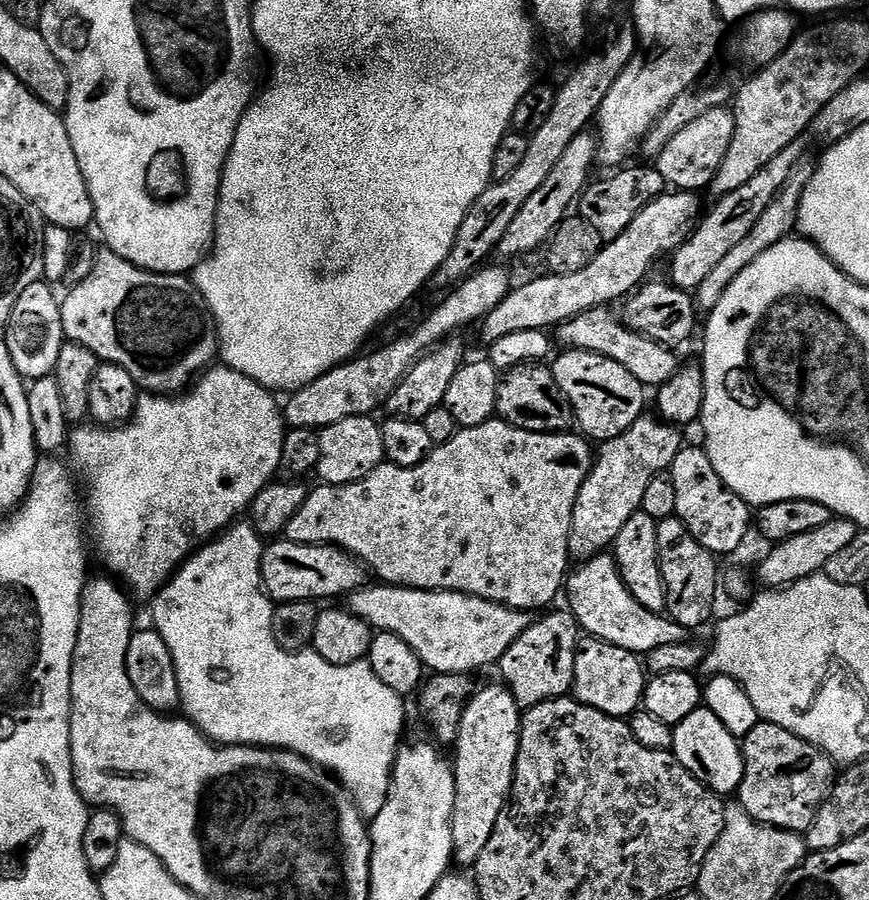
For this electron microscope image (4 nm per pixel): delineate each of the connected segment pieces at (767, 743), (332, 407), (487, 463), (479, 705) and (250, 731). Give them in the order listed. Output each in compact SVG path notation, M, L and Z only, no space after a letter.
M763 722L756 723L748 729L742 738L744 754L744 773L738 789L738 803L744 807L746 814L760 824L769 824L772 828L781 828L787 832L807 833L814 822L816 811L821 802L828 797L834 783L834 765L823 750L815 748L810 742L790 734L790 730L782 730L782 726L774 726Z
M483 267L468 279L455 285L451 291L453 293L442 301L413 332L406 333L401 340L386 345L381 352L372 352L369 356L357 355L355 358L339 364L337 368L332 368L326 374L322 374L317 380L307 384L306 387L291 393L287 397L288 405L285 403L282 408L285 425L288 428L315 428L319 430L326 426L334 426L334 422L342 422L351 416L372 416L376 414L379 408L381 411L387 405L390 394L394 394L394 390L402 382L402 378L406 378L406 374L424 357L426 352L432 351L437 344L455 337L459 333L456 332L459 328L468 328L471 324L473 326L479 325L484 317L490 314L490 310L494 310L494 306L498 306L498 302L502 302L502 298L508 296L510 283L508 284L507 270L488 267Z
M493 418L493 419L490 419L490 420L488 420L488 421L486 421L486 423L485 423L485 424L483 424L483 425L482 425L482 426L478 426L478 427L477 427L477 428L460 428L460 429L459 429L459 431L457 431L457 434L456 434L456 436L455 436L455 437L454 437L454 438L450 438L450 442L446 442L446 443L445 443L445 444L441 444L441 445L439 445L439 446L436 446L436 447L433 447L433 449L432 449L432 452L431 452L431 454L429 454L429 456L427 456L427 458L425 458L425 460L424 460L424 461L422 461L422 462L421 462L421 464L419 464L419 465L418 465L418 466L414 466L414 467L413 467L413 468L399 468L399 467L398 467L398 466L397 466L397 464L389 464L389 463L387 463L387 462L385 462L385 463L383 463L383 464L381 464L381 465L380 465L380 467L378 467L378 468L376 468L376 469L375 469L375 470L374 470L374 471L373 471L373 472L371 472L371 473L370 473L370 474L369 474L369 475L368 475L368 476L367 476L367 477L366 477L366 479L365 479L365 480L359 480L359 481L358 481L358 482L354 482L354 483L353 483L353 484L345 484L345 485L342 485L342 484L330 484L330 485L327 485L327 486L319 486L319 487L320 487L320 488L316 488L316 489L315 489L315 488L314 488L314 487L313 487L313 488L312 488L312 489L311 489L311 491L309 491L309 493L308 493L308 497L307 497L307 498L306 498L306 502L305 502L305 503L304 503L304 505L303 505L303 506L302 506L302 510L298 510L298 514L294 514L294 518L293 518L293 519L292 519L292 521L291 521L291 522L290 522L290 526L289 526L289 527L288 527L288 530L287 530L287 533L286 533L286 536L287 536L287 539L290 539L290 540L293 540L293 541L294 541L294 542L298 542L298 543L299 543L299 544L330 544L330 545L332 545L332 547L333 547L333 548L343 548L343 549L344 549L344 551L345 551L345 552L349 552L349 553L350 553L350 555L352 555L352 556L355 556L355 557L356 557L356 559L357 559L357 560L359 560L359 561L360 561L360 563L361 563L361 564L363 564L363 565L364 565L364 567L365 567L365 569L368 569L368 570L371 570L371 571L372 571L372 568L373 568L373 570L374 570L374 571L376 571L376 577L375 577L375 579L376 579L376 580L377 580L377 581L380 581L380 582L383 582L383 583L386 583L386 584L399 584L399 585L400 585L400 587L401 587L401 588L421 588L421 589L422 589L422 590L426 590L426 591L427 591L427 592L465 592L465 593L466 593L466 594L470 594L470 595L471 595L471 596L477 596L477 597L478 597L478 598L486 598L486 599L487 599L487 600L489 600L489 601L490 601L490 602L498 602L498 603L499 603L499 604L505 604L505 606L506 606L506 607L508 607L508 608L517 608L517 609L518 609L518 610L522 610L522 611L523 611L523 612L530 612L530 613L535 613L535 612L536 612L536 611L537 611L537 609L536 609L536 608L544 608L544 607L545 607L545 608L544 608L544 609L547 609L547 608L548 608L548 607L549 607L549 606L552 606L552 605L548 605L548 606L547 606L547 604L552 604L552 603L554 603L554 602L555 602L555 600L556 600L556 595L558 595L558 594L559 594L559 592L560 592L560 595L561 595L561 592L562 592L562 589L563 589L563 588L564 588L564 587L565 587L565 584L566 584L566 577L567 577L567 575L568 575L568 573L569 573L569 571L570 571L570 557L569 557L569 555L568 555L568 543L569 543L569 542L570 542L570 518L571 518L571 517L572 517L572 511L573 511L573 510L574 510L574 502L575 502L575 501L576 501L576 499L577 499L577 498L578 498L578 490L582 490L582 482L586 482L586 478L587 478L587 477L588 477L588 475L589 475L589 474L590 474L590 470L591 470L591 469L592 469L592 461L593 461L593 459L594 459L594 448L591 448L591 446L592 446L592 447L593 447L593 445L592 445L592 444L591 444L591 443L589 443L589 441L588 441L588 440L587 440L587 439L585 439L585 437L584 437L584 436L583 436L583 435L580 435L580 434L575 434L575 435L576 435L576 436L572 436L572 435L573 435L573 434L565 434L565 433L563 433L563 432L531 432L531 431L530 431L530 430L522 430L522 429L521 429L521 428L515 428L515 427L514 427L514 426L510 426L510 425L509 425L509 424L508 424L508 423L507 423L507 422L505 422L505 420L501 420L501 419L499 419L499 418Z
M503 683L477 687L462 714L454 751L456 793L452 815L452 858L457 865L471 869L478 854L490 842L498 814L508 807L518 762L522 709L514 694Z
M236 522L231 526L224 529L219 536L208 541L203 548L199 548L197 552L193 552L183 564L177 568L176 572L172 576L172 579L156 593L152 604L152 620L154 623L154 631L162 638L162 642L166 642L166 646L170 650L170 658L174 658L174 670L178 674L178 690L180 691L180 708L183 715L187 719L191 720L209 740L215 742L220 746L227 746L230 744L247 744L253 748L278 748L286 752L293 752L298 754L302 758L306 758L309 762L316 765L317 768L323 768L326 772L331 772L341 784L347 788L348 793L356 799L356 804L360 808L360 812L364 815L365 821L371 822L375 816L382 814L382 806L386 806L386 798L390 794L390 786L392 785L392 768L396 765L396 755L400 753L402 747L402 741L404 736L404 704L406 704L405 697L399 696L394 690L390 690L390 686L385 686L382 682L382 678L378 678L378 674L374 674L372 667L368 665L367 659L359 660L353 664L331 664L326 662L326 658L322 658L314 650L305 650L303 652L287 652L282 650L278 646L278 642L274 638L272 633L272 610L274 607L273 601L270 599L267 592L264 590L264 579L260 571L262 570L262 558L264 557L264 549L266 547L265 541L256 532L256 529L252 527L248 522Z

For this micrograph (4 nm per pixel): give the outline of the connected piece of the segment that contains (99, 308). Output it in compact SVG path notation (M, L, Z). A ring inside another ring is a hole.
M100 250L96 253L96 262L94 270L90 270L90 278L86 278L86 282L78 282L78 286L71 288L67 294L69 296L63 297L60 305L65 337L71 343L86 346L86 350L90 350L95 354L97 361L113 364L114 366L122 366L122 370L127 370L130 373L130 378L134 378L137 389L143 390L145 393L183 393L197 379L198 374L203 373L217 359L220 338L216 335L216 321L212 318L212 311L208 309L208 303L201 298L195 283L187 275L167 276L161 272L148 272L144 268L139 268L130 262L126 262L126 258L122 258L118 254Z

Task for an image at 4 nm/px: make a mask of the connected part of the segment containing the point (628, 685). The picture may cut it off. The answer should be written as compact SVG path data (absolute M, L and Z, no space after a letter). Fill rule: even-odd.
M591 638L581 639L577 644L571 695L578 702L594 706L602 714L628 718L641 707L645 683L646 668L637 653Z

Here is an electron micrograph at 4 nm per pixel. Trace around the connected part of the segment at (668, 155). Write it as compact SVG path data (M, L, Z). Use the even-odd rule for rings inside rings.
M725 106L706 110L702 118L694 118L690 126L678 130L678 134L666 142L662 154L654 160L654 166L658 174L662 174L665 185L682 192L699 193L700 188L707 189L722 166L722 158L726 158L726 150L730 150L730 142L734 142L735 125L735 111Z

